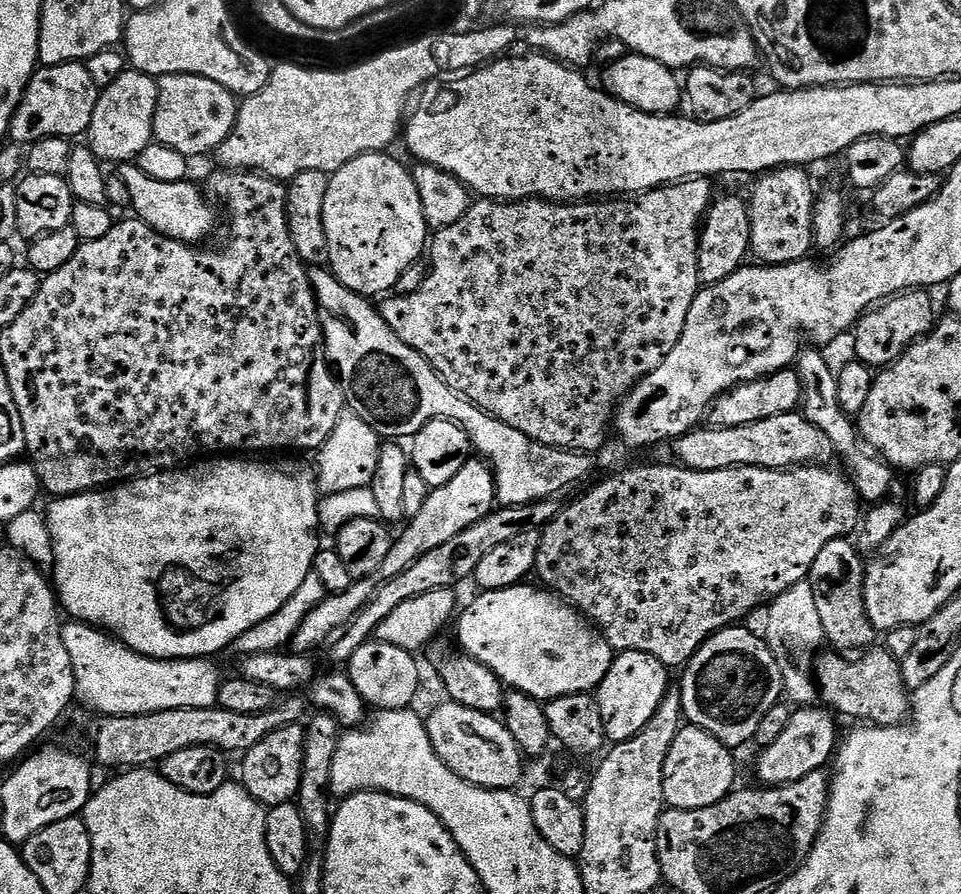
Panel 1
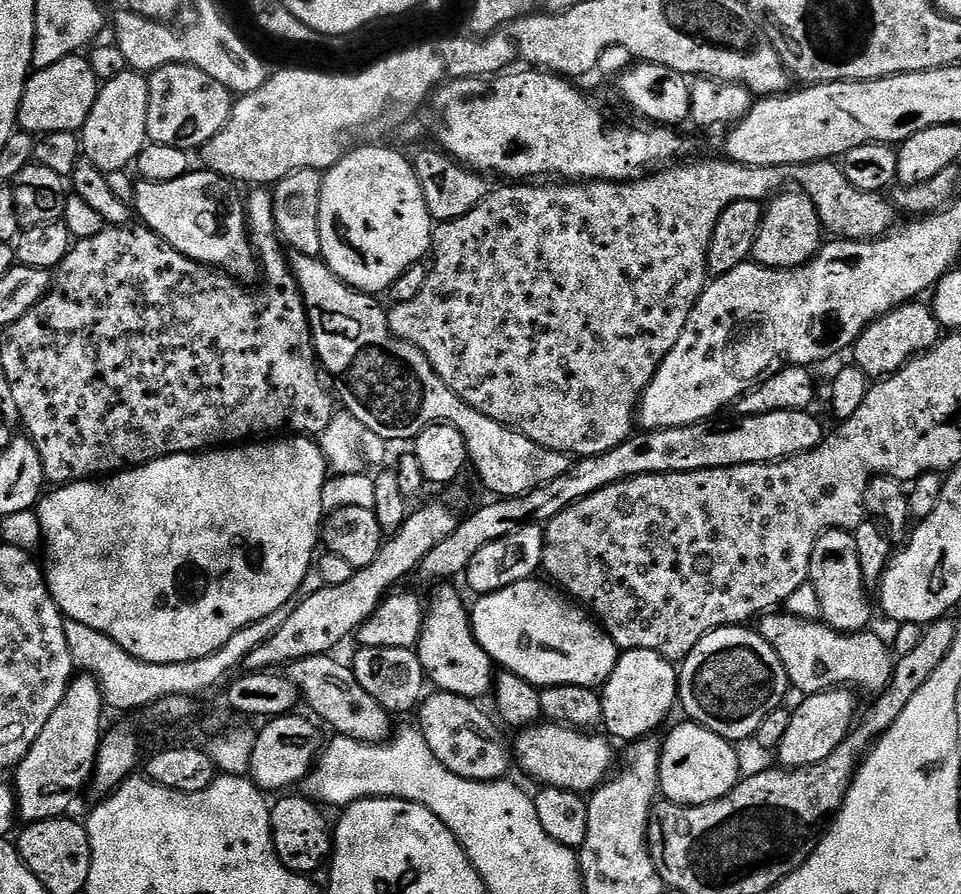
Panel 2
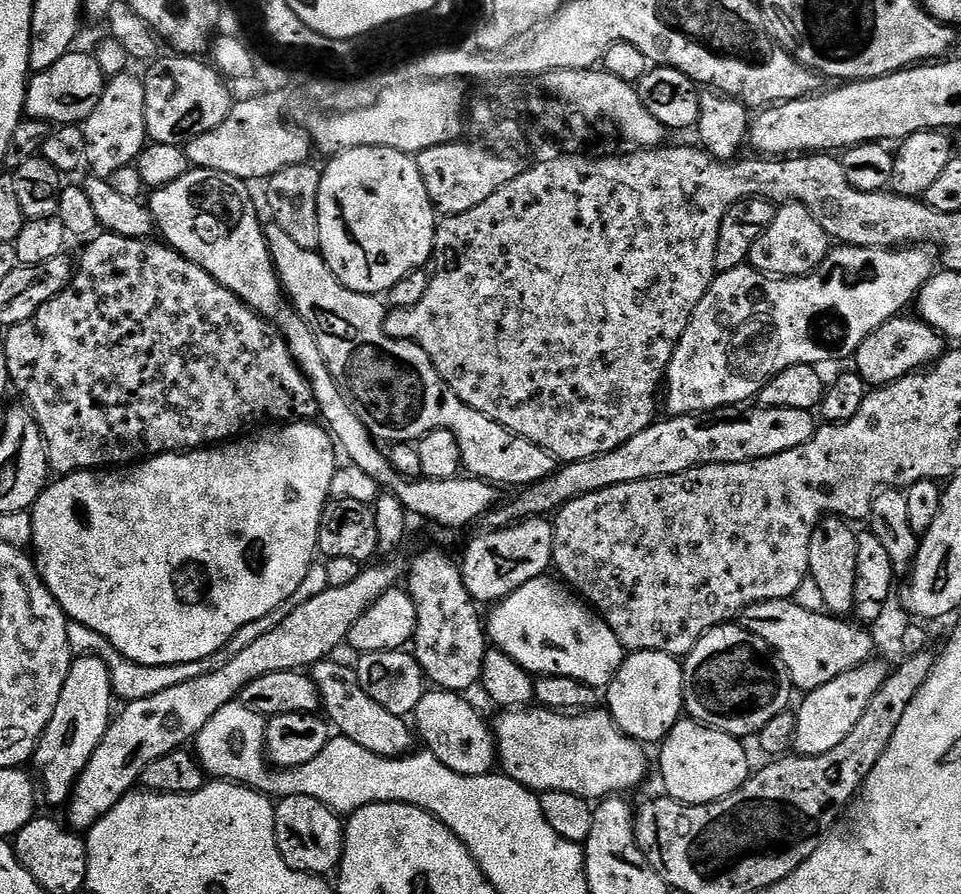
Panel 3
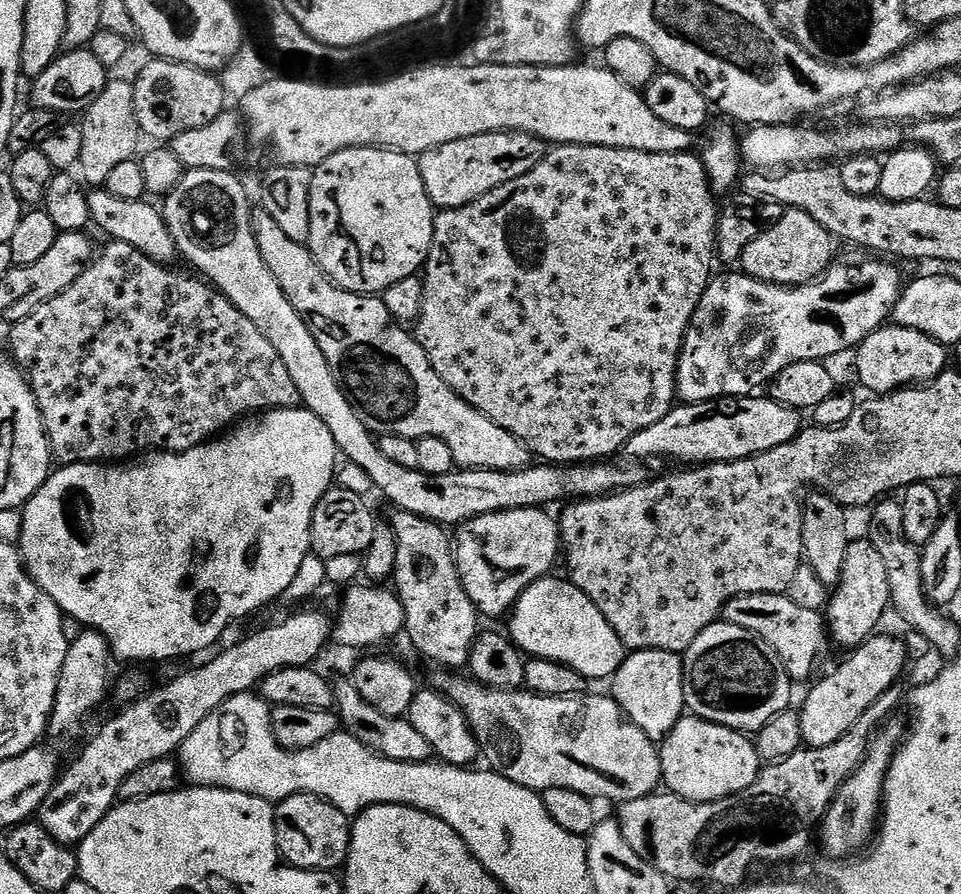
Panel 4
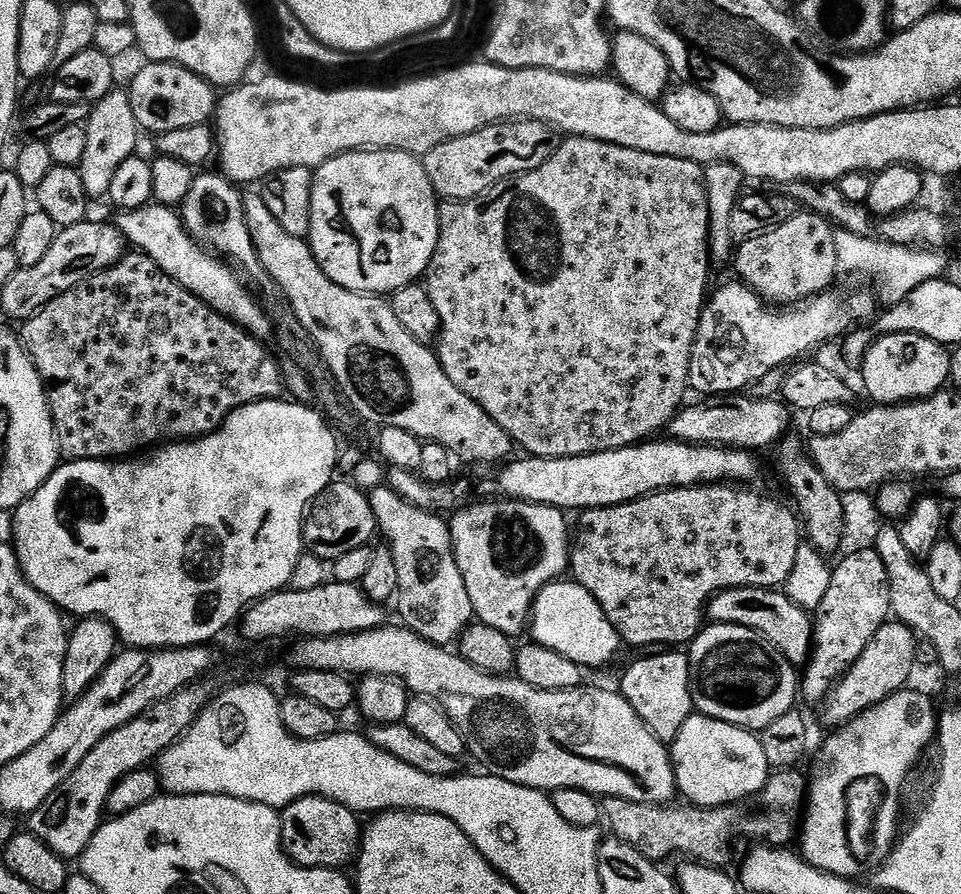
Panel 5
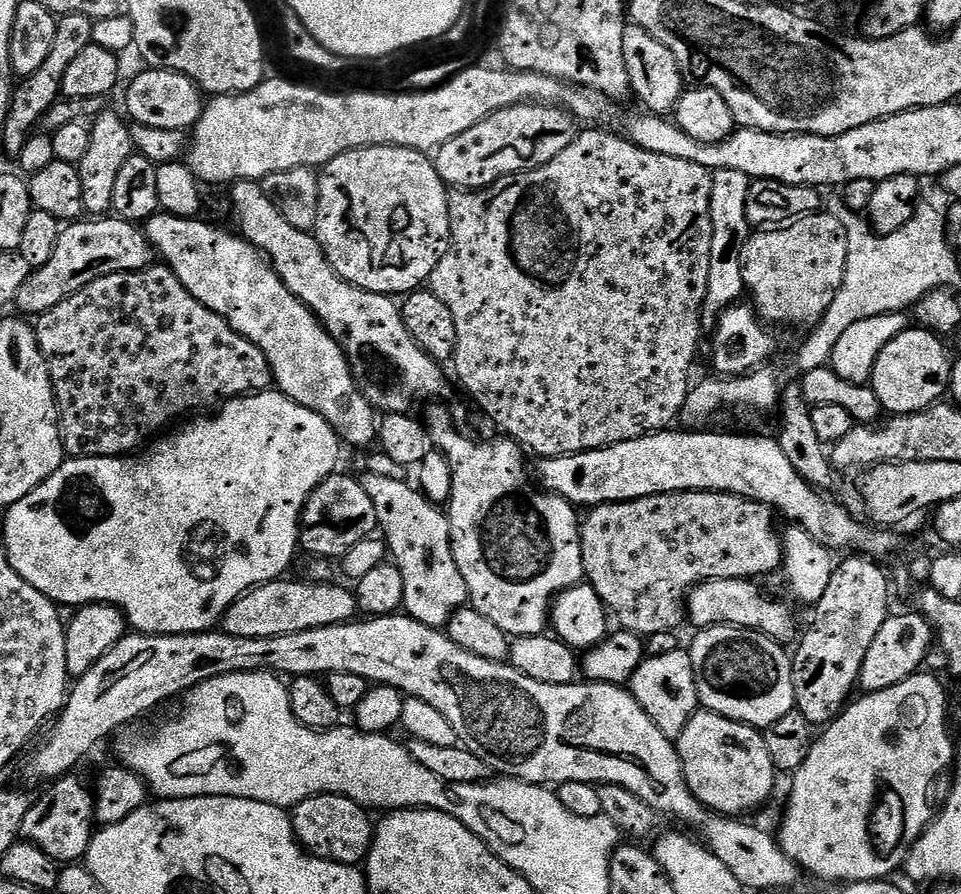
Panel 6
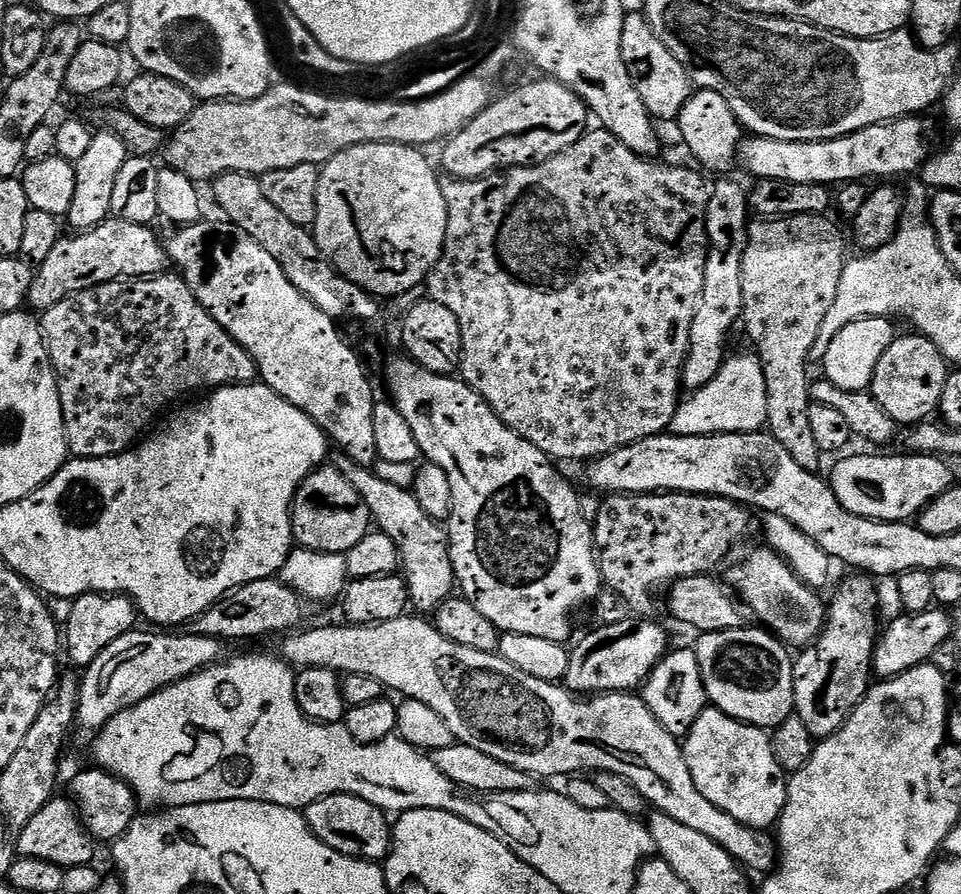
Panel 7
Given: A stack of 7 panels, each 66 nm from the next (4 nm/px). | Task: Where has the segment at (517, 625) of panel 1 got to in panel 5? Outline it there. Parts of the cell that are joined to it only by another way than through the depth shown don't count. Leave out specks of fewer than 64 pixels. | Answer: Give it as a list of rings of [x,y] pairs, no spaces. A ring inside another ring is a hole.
[[[571,578],[553,580],[536,595],[530,617],[531,632],[531,639],[535,643],[546,646],[546,650],[562,654],[562,658],[570,658],[570,662],[585,670],[610,663],[622,649],[620,636],[614,626],[610,626],[610,618],[606,618],[594,594]]]

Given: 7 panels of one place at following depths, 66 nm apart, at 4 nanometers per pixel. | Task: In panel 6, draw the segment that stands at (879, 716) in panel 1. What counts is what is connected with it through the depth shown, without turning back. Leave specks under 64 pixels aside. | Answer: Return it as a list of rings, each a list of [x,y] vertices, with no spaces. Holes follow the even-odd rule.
[[[714,578],[697,584],[686,597],[686,616],[692,620],[693,629],[745,628],[760,632],[775,640],[777,644],[791,645],[797,639],[796,616],[780,600],[759,588],[756,580]]]

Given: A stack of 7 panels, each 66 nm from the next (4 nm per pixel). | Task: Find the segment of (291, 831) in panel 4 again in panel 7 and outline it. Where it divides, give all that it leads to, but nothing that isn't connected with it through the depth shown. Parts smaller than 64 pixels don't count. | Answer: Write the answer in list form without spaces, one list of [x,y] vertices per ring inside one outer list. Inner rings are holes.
[[[354,794],[323,796],[303,809],[303,813],[312,833],[326,842],[330,850],[338,850],[338,854],[373,862],[383,861],[388,855],[392,839],[389,817],[378,806],[366,802],[366,798],[358,798]]]

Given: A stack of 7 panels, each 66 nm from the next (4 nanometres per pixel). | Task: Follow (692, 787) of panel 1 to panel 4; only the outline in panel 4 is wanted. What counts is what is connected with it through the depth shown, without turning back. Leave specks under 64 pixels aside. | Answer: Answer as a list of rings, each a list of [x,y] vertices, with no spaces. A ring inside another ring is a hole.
[[[691,714],[681,716],[659,749],[663,787],[694,802],[714,802],[746,790],[762,767],[756,745],[745,733]]]

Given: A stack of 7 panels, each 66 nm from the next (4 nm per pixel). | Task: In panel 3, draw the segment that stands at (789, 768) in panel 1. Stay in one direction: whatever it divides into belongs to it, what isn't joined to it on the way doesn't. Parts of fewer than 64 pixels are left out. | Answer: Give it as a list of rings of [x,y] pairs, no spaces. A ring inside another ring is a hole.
[[[873,658],[859,664],[846,674],[838,674],[834,682],[826,682],[826,686],[818,686],[818,690],[807,693],[803,697],[800,708],[795,709],[796,733],[794,734],[794,748],[801,756],[817,756],[826,754],[826,750],[834,750],[858,726],[858,718],[866,714],[866,706],[870,706],[870,698],[878,694],[878,686],[886,682],[889,665],[884,665],[879,658]]]

